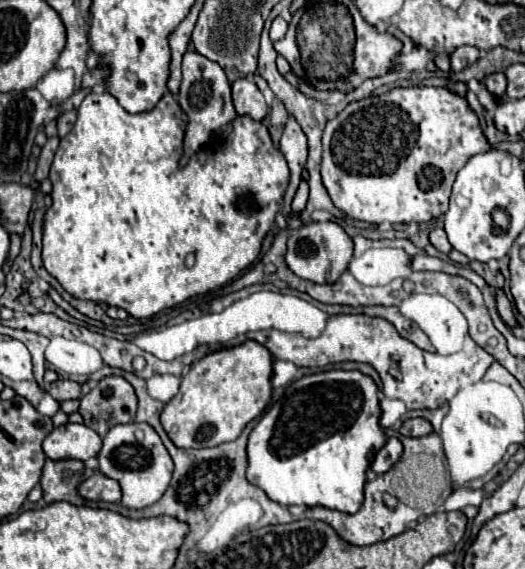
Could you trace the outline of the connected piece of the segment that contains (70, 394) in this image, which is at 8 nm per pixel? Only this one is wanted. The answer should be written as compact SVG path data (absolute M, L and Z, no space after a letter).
M59 378L57 382L53 382L53 384L51 384L49 394L51 394L57 402L63 402L63 400L79 398L79 396L81 396L81 386L79 386L77 382L73 382L73 380Z

